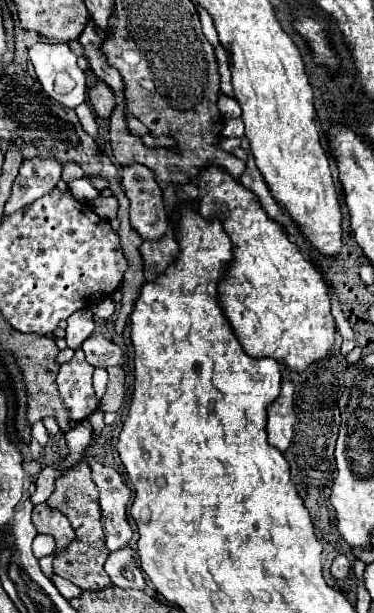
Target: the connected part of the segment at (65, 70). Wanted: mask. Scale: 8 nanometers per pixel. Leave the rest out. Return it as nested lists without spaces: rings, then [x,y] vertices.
[[[38,41],[36,45],[30,47],[28,57],[36,69],[36,77],[42,85],[42,89],[56,99],[58,103],[62,103],[64,107],[78,107],[82,101],[86,101],[86,75],[84,71],[78,67],[78,59],[72,53],[72,49],[68,47],[68,43],[46,43],[46,41]]]

